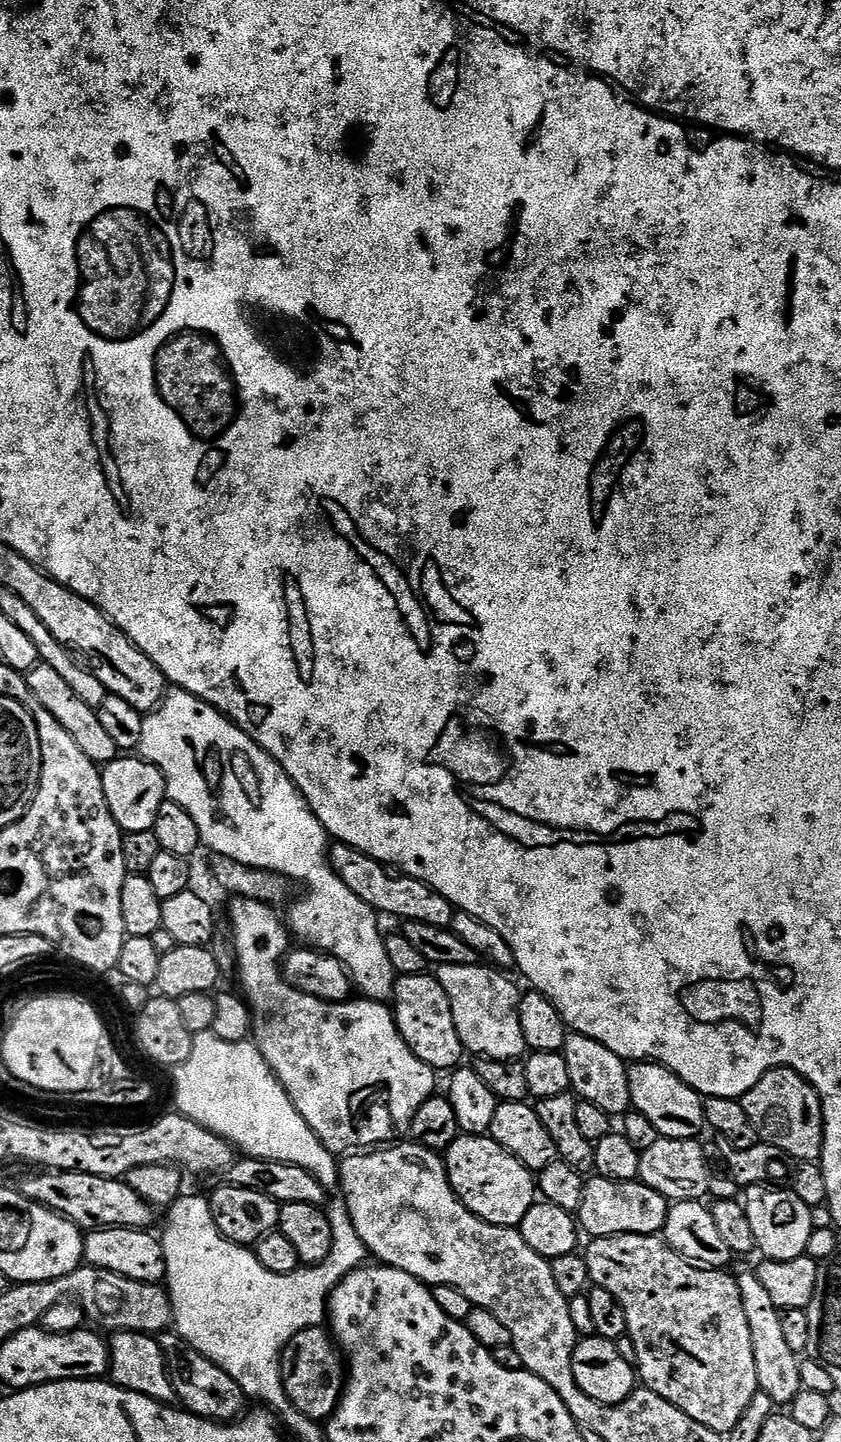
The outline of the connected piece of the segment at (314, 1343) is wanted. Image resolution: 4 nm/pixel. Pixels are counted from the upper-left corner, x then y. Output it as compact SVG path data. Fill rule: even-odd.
M323 1327L302 1330L284 1347L280 1373L290 1402L306 1418L317 1422L327 1421L334 1409L340 1405L346 1376L342 1371L337 1345Z

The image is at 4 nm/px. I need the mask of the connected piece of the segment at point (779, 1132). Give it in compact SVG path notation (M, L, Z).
M792 1068L770 1070L742 1097L742 1103L763 1143L774 1146L785 1157L796 1160L795 1162L819 1161L820 1155L824 1153L824 1111L818 1090L814 1090L814 1086L806 1077Z

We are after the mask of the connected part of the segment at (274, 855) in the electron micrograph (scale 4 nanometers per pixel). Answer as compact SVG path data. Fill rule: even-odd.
M172 690L165 695L164 701L162 701L151 714L144 716L142 738L140 739L138 752L143 759L149 760L151 764L158 766L158 770L162 770L164 781L168 787L167 799L176 803L182 810L190 814L190 817L194 818L194 823L198 826L201 845L203 845L209 853L217 856L225 856L226 858L234 858L234 862L246 862L246 866L250 866L251 868L265 868L271 872L277 872L282 876L287 876L289 880L295 882L297 885L305 884L305 886L308 887L308 893L306 893L300 901L297 899L295 903L287 909L289 912L288 920L286 916L286 924L293 937L301 936L301 938L304 939L301 941L307 942L309 945L315 946L319 951L326 952L328 955L341 960L342 963L348 967L348 973L351 974L353 985L358 989L359 995L360 992L364 995L361 997L367 998L372 1002L384 1002L393 995L398 977L394 966L390 966L390 954L386 954L386 946L384 945L386 936L385 933L380 933L380 924L376 921L376 919L378 919L376 909L370 907L366 902L362 902L362 898L358 898L358 894L354 894L354 890L350 890L350 886L346 886L346 884L342 882L342 878L338 878L338 874L332 868L332 861L330 859L330 837L328 831L324 829L320 819L312 813L312 807L308 805L306 798L300 793L295 782L288 777L284 767L282 767L265 748L257 746L237 724L232 723L223 712L219 712L217 708L210 706L206 701L200 700L197 696L189 692Z

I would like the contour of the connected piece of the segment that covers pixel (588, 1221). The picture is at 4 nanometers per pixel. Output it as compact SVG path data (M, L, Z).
M593 1175L584 1185L578 1224L589 1237L597 1236L654 1236L663 1233L670 1201L658 1190L635 1180L608 1180Z

